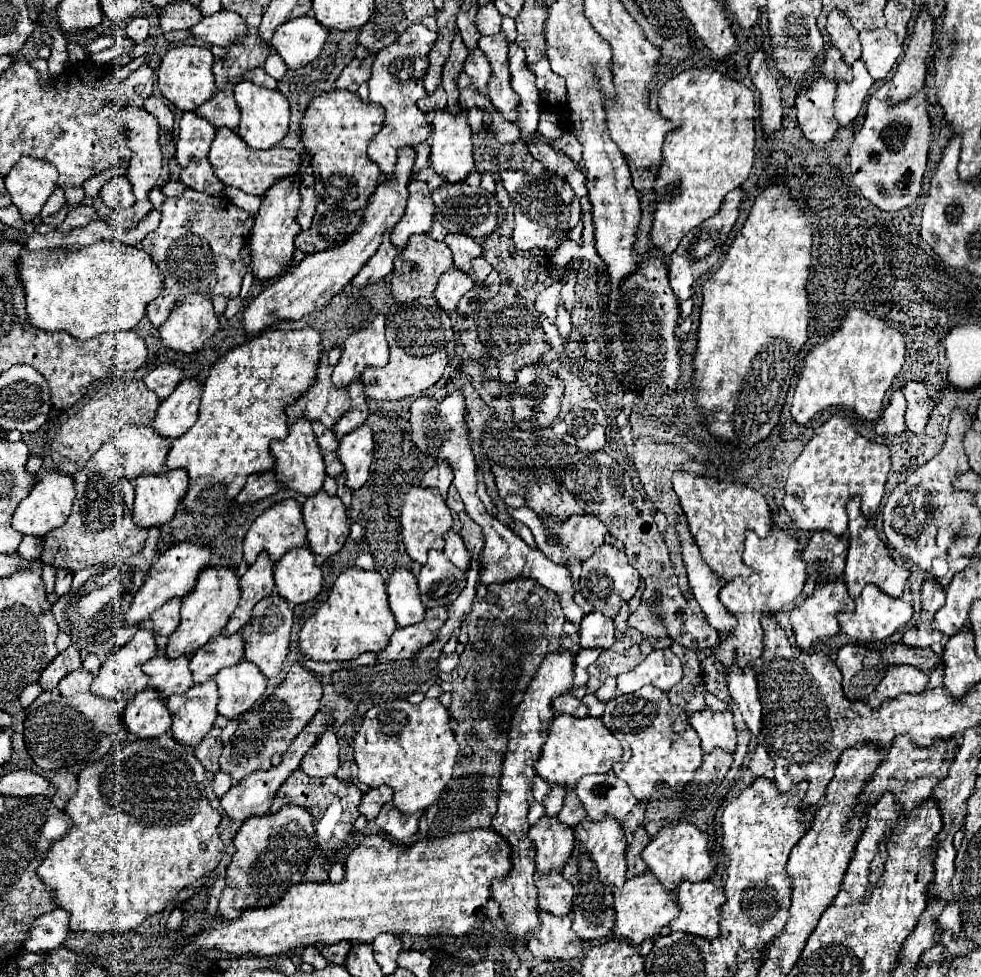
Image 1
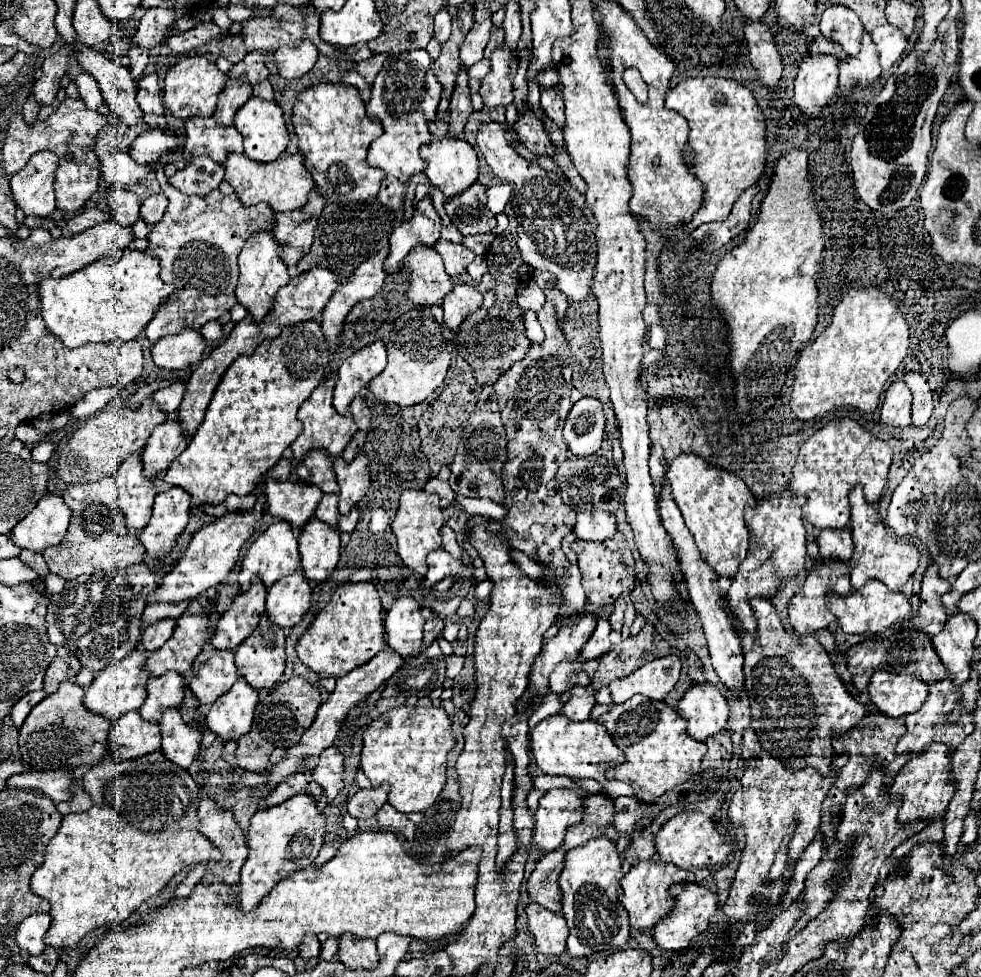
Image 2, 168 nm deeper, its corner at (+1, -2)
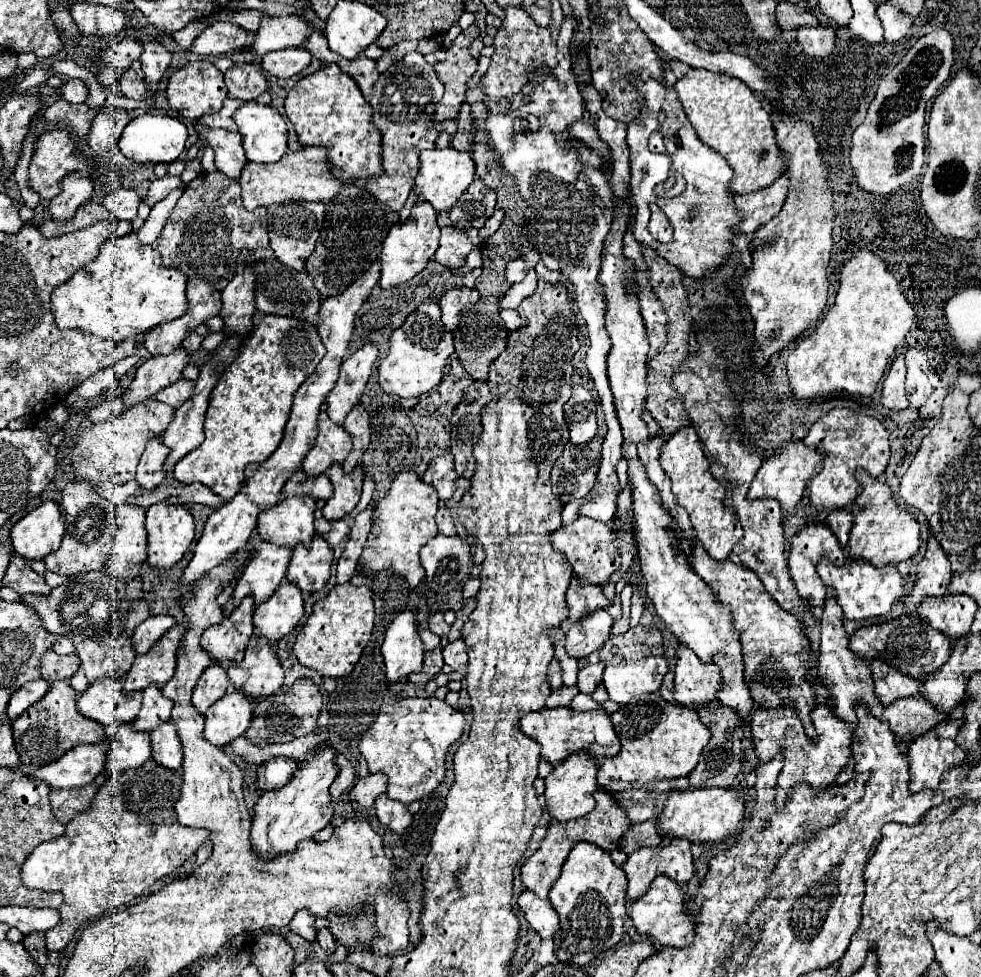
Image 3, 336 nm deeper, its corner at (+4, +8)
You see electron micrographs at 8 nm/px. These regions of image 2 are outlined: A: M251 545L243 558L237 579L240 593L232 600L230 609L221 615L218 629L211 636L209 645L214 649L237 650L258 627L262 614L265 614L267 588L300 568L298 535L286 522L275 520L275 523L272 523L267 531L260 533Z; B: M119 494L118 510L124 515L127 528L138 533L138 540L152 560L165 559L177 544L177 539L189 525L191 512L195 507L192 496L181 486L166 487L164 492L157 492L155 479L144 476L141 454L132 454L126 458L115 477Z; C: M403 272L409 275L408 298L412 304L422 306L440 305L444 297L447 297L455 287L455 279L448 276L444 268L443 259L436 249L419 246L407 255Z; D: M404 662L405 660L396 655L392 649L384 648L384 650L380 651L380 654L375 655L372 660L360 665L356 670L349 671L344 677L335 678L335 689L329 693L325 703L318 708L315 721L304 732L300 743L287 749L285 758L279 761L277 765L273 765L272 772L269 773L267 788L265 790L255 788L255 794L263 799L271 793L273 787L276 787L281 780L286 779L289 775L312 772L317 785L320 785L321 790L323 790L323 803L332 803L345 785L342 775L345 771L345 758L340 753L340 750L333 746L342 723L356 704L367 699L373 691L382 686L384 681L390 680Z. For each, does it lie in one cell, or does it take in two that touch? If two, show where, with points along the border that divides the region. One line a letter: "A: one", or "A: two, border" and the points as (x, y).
A: two, border (266, 588), (256, 578), (246, 591), (240, 592)
B: two, border (158, 493), (153, 500), (152, 512), (147, 525), (137, 532)
C: one
D: two, border (332, 746), (328, 746), (319, 755), (317, 764), (312, 771)

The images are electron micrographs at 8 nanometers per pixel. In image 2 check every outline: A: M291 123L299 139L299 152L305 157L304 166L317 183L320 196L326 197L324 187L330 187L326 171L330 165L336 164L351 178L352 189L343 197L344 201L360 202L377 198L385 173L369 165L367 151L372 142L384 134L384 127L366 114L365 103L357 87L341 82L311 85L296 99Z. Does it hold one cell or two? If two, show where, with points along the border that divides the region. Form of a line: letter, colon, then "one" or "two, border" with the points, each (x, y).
A: one

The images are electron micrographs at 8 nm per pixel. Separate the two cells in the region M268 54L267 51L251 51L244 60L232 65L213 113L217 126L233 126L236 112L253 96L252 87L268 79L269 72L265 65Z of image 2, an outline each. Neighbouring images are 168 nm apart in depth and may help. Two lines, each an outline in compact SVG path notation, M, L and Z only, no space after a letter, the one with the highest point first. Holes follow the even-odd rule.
M251 51L244 57L244 60L232 65L232 69L228 71L227 76L231 79L244 77L245 83L249 83L251 87L266 81L269 72L265 65L265 57L268 54L267 51Z
M227 78L226 86L220 93L218 104L213 113L217 126L233 126L236 112L243 107L248 99L253 96L253 89L249 83L245 83L245 78Z

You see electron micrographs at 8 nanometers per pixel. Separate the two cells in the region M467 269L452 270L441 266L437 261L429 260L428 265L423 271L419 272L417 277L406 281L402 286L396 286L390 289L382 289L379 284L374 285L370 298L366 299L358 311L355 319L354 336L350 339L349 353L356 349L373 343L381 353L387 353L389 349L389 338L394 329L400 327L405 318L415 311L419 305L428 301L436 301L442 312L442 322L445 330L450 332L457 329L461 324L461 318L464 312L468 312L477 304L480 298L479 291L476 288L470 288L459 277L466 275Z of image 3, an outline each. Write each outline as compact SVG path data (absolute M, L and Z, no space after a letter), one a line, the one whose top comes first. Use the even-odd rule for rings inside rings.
M429 260L428 265L423 271L419 272L417 277L406 281L402 286L396 286L390 289L382 289L379 284L374 285L370 298L366 299L358 311L355 319L354 336L350 339L349 353L355 352L356 349L373 343L381 353L387 353L389 349L389 338L394 329L400 327L405 318L415 311L419 305L428 301L439 302L447 290L460 287L464 284L459 277L466 275L467 269L452 270L441 266L437 261Z
M467 284L447 290L439 298L438 302L445 330L452 332L454 329L457 329L461 324L464 312L468 312L469 309L473 308L473 305L477 304L479 298L479 291L476 288L470 288Z

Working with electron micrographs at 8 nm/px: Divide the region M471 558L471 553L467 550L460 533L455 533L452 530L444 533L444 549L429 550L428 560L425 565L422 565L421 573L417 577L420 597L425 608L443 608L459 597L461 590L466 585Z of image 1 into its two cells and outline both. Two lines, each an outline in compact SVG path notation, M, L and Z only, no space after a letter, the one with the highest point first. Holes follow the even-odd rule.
M447 531L444 533L444 549L445 556L457 569L461 572L468 572L470 569L471 553L467 550L462 535L455 531Z
M429 550L428 560L417 577L420 597L425 608L443 608L459 597L466 585L466 572L461 572L442 550Z

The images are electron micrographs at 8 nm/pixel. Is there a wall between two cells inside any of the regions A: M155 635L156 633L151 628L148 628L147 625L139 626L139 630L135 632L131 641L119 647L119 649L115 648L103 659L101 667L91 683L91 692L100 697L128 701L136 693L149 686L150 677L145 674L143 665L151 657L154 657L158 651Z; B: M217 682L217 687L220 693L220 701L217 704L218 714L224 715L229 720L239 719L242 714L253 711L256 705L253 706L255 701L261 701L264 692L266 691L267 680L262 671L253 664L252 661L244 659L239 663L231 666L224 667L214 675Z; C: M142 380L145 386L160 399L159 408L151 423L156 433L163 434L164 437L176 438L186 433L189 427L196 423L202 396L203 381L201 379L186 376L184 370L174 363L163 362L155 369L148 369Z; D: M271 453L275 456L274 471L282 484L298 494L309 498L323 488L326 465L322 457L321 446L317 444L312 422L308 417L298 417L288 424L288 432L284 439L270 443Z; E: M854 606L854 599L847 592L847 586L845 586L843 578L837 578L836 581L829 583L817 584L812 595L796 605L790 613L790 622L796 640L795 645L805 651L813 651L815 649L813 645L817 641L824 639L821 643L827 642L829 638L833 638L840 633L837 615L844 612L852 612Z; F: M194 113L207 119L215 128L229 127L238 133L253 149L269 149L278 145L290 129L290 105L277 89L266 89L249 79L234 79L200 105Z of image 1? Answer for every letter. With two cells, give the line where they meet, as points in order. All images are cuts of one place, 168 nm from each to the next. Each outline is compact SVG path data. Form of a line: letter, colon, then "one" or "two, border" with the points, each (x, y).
A: one
B: one
C: two, border (184, 374), (170, 393), (160, 400)
D: one
E: one
F: two, border (237, 79), (233, 86), (233, 96), (239, 111), (238, 129)

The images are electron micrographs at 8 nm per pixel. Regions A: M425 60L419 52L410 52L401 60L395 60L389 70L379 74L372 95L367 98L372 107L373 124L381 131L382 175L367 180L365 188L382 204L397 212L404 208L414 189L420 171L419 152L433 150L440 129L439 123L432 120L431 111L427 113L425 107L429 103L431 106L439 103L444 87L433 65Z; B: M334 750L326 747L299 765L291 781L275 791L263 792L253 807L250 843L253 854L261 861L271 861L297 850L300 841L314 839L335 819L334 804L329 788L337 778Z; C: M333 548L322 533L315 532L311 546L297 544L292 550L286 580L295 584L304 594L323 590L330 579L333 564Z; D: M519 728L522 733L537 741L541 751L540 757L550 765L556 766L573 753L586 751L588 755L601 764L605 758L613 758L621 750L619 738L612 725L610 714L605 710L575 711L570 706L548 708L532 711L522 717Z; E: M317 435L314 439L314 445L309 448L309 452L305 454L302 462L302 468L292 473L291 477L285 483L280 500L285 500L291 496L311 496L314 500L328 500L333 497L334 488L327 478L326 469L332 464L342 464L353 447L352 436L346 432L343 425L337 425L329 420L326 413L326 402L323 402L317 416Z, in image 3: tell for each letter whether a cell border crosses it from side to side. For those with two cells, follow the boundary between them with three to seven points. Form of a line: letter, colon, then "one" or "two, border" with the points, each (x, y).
A: one
B: one
C: one
D: one
E: two, border (302, 468), (307, 475), (325, 474)

